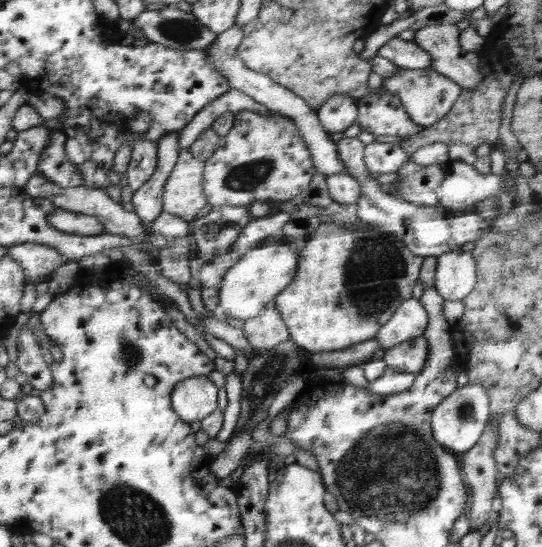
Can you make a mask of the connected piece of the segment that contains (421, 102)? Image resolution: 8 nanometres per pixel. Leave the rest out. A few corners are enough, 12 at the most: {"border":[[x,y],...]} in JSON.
{"border":[[431,68],[384,77],[416,124],[450,112],[462,87]]}

